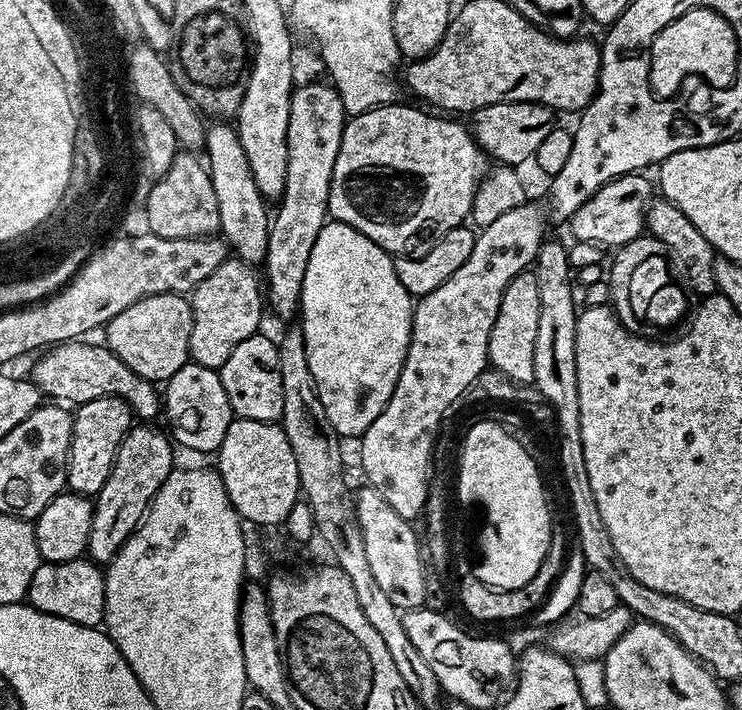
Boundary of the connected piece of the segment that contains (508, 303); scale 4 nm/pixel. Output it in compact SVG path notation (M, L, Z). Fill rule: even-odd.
M531 271L517 274L502 294L498 318L488 339L488 362L495 371L521 386L532 384L534 378L534 337L538 335L538 282Z

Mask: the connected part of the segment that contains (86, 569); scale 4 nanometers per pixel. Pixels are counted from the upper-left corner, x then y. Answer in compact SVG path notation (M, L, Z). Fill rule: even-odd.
M87 558L53 564L41 562L38 570L34 570L34 578L30 578L26 600L40 612L78 622L78 626L100 628L104 622L106 606L104 577L101 565L93 564Z

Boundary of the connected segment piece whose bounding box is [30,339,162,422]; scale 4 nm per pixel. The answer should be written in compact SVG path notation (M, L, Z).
M78 339L67 340L65 344L52 345L33 366L30 373L32 383L38 385L45 397L56 402L67 402L72 406L94 402L94 398L103 396L121 396L132 407L133 417L144 422L155 421L155 416L159 417L162 412L162 396L157 385L134 374L134 370L130 370L130 366L126 366L126 362L117 358L103 343L84 343L88 342Z

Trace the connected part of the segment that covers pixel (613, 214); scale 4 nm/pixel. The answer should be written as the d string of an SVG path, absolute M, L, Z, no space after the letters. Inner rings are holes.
M633 174L611 180L598 194L594 194L571 216L573 237L576 240L594 242L608 250L622 247L626 242L642 235L646 228L648 206L654 199L654 184L647 180L647 175Z

